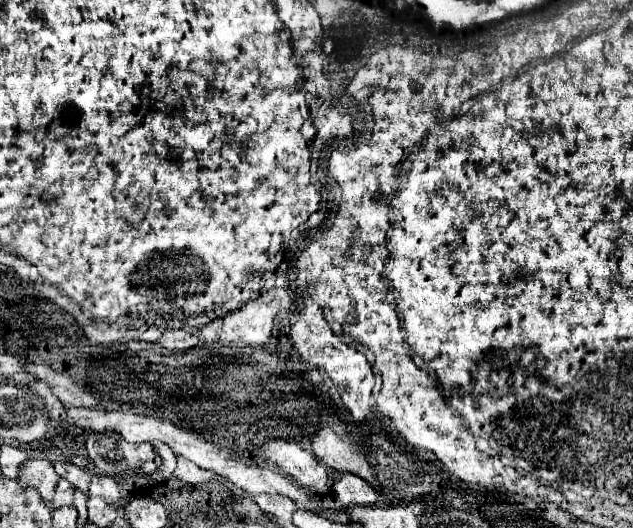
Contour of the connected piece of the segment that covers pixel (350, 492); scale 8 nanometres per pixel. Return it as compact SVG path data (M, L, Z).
M344 473L342 479L334 483L334 497L342 507L376 503L376 491L364 479L352 473Z

